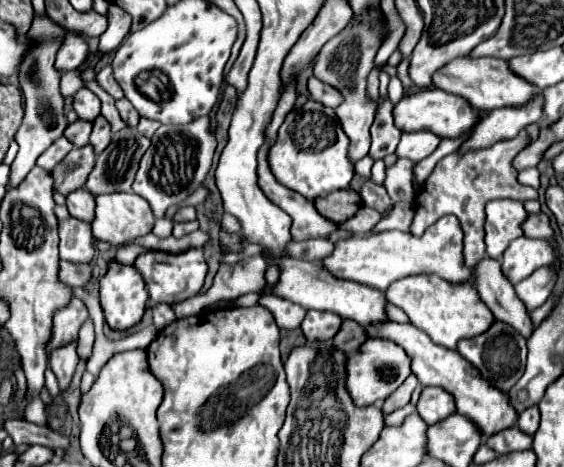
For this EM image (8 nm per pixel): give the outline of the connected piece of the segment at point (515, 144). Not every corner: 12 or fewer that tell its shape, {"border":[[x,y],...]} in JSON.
{"border":[[524,135],[438,161],[410,233],[456,215],[464,265],[486,255],[490,199],[536,200],[512,167]]}

